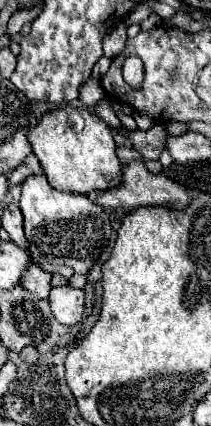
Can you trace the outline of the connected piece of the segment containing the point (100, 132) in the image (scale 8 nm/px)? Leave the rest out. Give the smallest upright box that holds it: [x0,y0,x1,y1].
[27,108,121,194]

